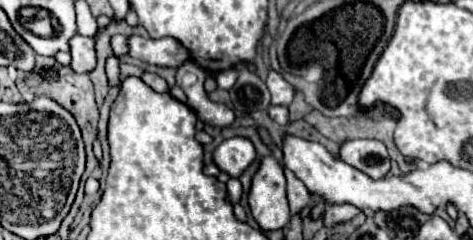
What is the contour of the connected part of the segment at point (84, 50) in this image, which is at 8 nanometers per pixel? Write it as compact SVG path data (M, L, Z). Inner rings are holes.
M73 36L71 38L71 68L77 74L89 74L95 70L97 66L97 58L95 58L95 36Z

